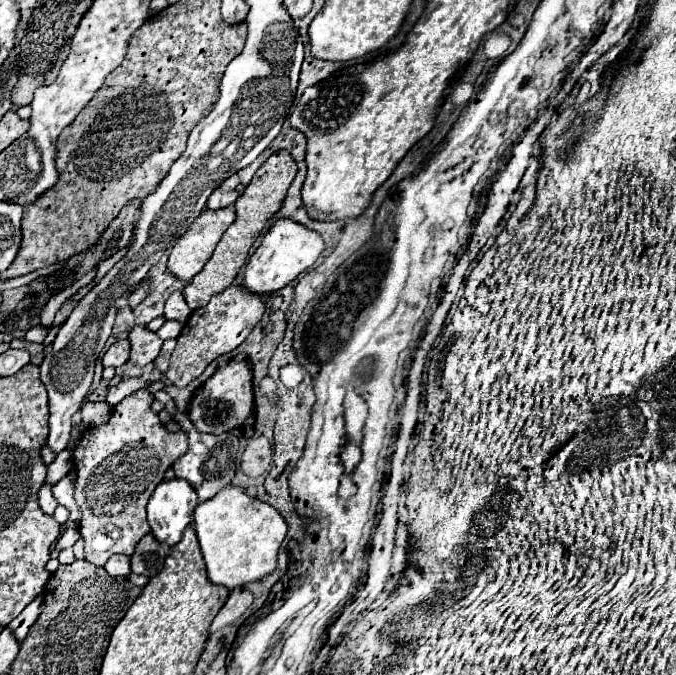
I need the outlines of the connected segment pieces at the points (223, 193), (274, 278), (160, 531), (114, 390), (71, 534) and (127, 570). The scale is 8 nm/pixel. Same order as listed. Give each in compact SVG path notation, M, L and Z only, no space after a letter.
M217 188L217 190L211 194L207 208L217 210L217 208L223 208L223 206L231 206L237 198L239 198L237 190L223 190L223 188Z
M277 220L273 228L263 236L263 244L255 250L243 270L243 288L253 294L273 294L291 284L301 272L309 270L323 252L323 240L317 232L293 224L291 220Z
M187 480L161 482L147 506L147 520L157 542L175 546L183 530L191 524L191 512L197 506L197 494Z
M129 378L129 380L123 380L123 382L119 382L119 384L115 384L115 386L109 388L105 402L111 404L111 406L115 406L115 404L119 404L123 398L127 398L129 394L133 394L135 390L147 388L149 384L151 384L151 380L145 380L145 378Z
M67 528L63 534L61 534L61 538L57 540L57 550L63 550L63 548L69 548L69 546L73 546L75 542L79 540L79 530L77 528Z
M111 556L109 562L105 564L105 570L111 574L111 576L129 576L131 574L131 562L129 562L129 556Z

